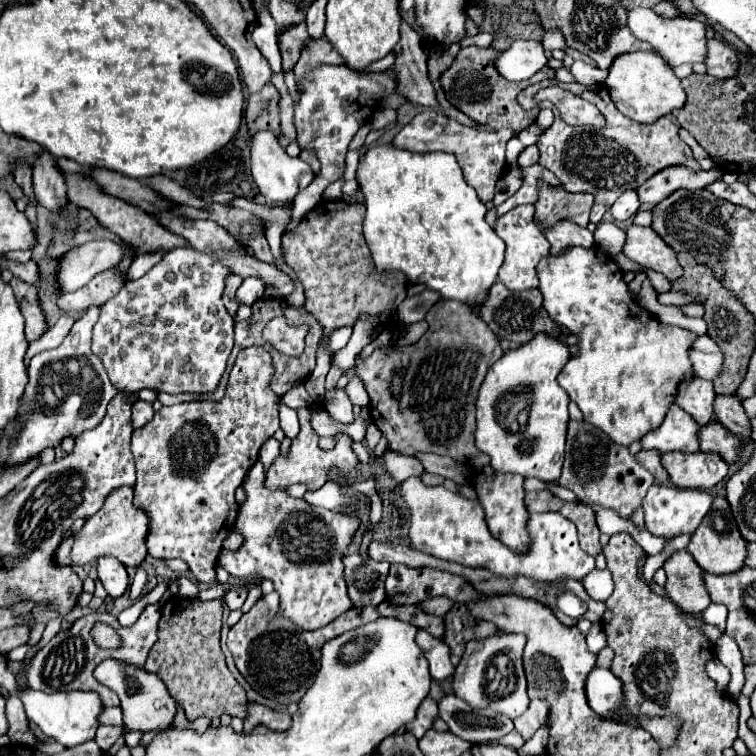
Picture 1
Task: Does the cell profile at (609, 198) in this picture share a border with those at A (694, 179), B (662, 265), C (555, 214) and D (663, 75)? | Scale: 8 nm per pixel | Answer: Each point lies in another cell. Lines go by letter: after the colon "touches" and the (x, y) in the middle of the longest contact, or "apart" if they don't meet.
A: touches (668, 167)
B: apart
C: touches (584, 192)
D: touches (627, 115)

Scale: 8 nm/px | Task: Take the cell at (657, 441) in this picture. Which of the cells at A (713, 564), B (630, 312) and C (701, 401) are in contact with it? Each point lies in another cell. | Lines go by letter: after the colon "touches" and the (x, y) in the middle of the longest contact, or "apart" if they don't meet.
A: apart
B: touches (659, 426)
C: touches (688, 414)

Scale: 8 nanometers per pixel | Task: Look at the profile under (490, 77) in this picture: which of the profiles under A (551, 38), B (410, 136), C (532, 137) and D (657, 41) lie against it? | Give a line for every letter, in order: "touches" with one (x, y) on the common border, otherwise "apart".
A: apart
B: touches (504, 127)
C: touches (526, 127)
D: apart

